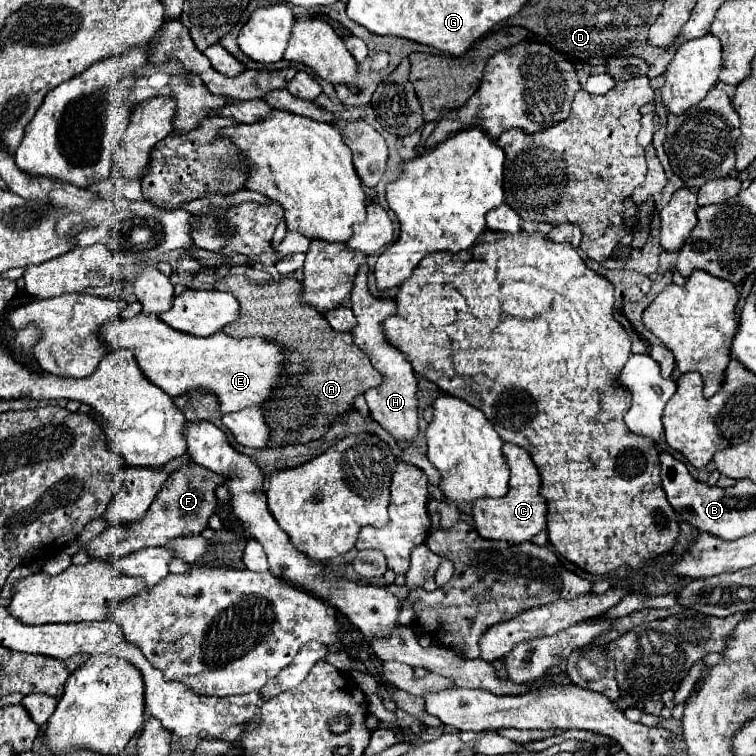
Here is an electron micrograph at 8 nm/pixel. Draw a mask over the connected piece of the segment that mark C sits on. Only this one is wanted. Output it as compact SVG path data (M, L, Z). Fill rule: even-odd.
M504 443L502 451L510 469L508 493L500 499L478 499L474 503L474 523L484 539L524 543L546 529L546 499L540 495L540 475L528 451L512 443Z

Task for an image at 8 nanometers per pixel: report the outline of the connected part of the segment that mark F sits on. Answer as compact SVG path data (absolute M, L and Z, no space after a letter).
M188 463L178 471L170 473L164 481L164 487L158 491L152 507L146 511L140 523L132 523L132 527L112 527L108 525L98 537L94 537L86 545L86 553L90 559L116 559L130 555L132 551L140 551L154 545L166 545L176 537L200 535L208 527L208 519L216 509L216 495L214 489L224 483L222 475L208 471L196 463Z

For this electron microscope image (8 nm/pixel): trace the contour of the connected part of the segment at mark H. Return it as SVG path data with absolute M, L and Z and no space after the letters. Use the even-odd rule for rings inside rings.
M364 265L358 271L354 289L352 289L352 311L358 321L358 325L352 329L352 337L354 337L354 343L368 355L372 367L384 377L382 385L372 387L364 393L366 403L370 407L370 415L374 421L378 421L394 439L404 439L410 443L418 435L418 397L416 397L418 379L412 365L406 361L406 355L398 351L394 345L390 345L390 341L384 337L384 331L382 331L384 319L396 313L396 303L392 299L376 299L368 293L366 271L368 271L368 265Z

